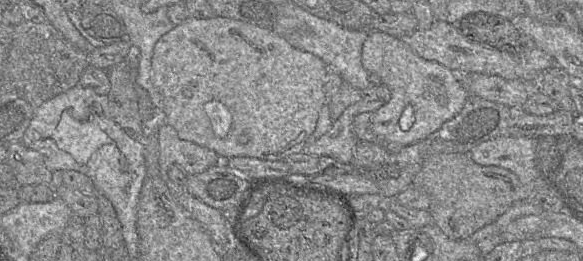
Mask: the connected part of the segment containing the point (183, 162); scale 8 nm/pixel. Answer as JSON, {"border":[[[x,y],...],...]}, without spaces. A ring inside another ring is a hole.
{"border":[[[167,123],[161,125],[158,130],[158,142],[162,174],[167,174],[171,166],[178,166],[188,176],[196,175],[222,161],[214,151],[181,139]]]}

